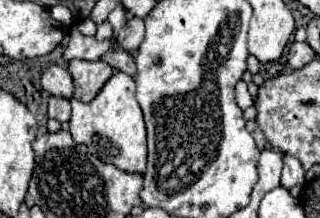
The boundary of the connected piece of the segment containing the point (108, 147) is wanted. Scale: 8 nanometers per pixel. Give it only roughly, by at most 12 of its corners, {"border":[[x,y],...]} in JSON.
{"border":[[116,72],[92,102],[72,98],[70,134],[130,174],[146,172],[134,80]]}

